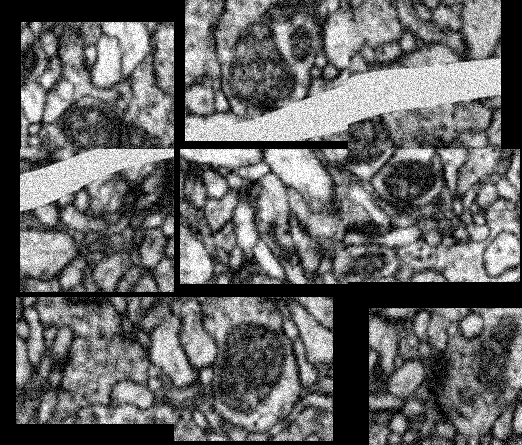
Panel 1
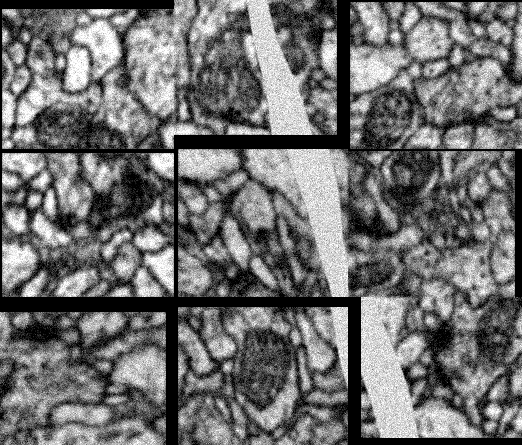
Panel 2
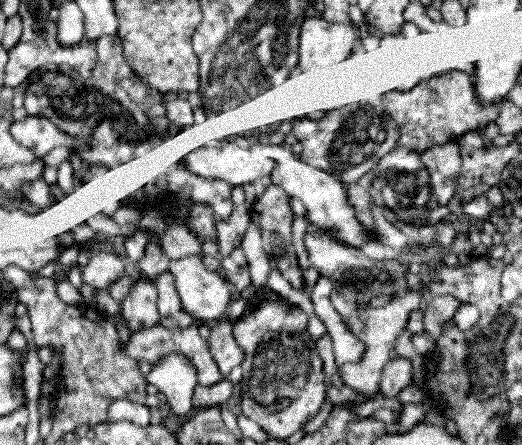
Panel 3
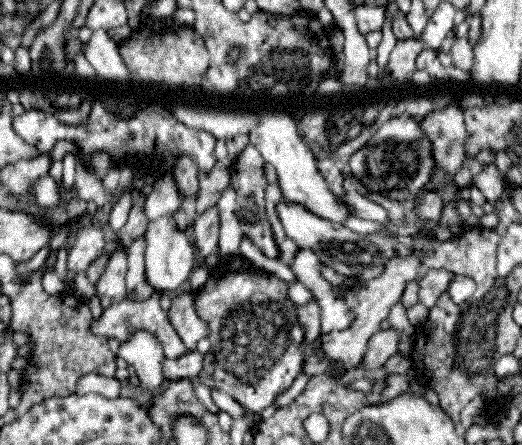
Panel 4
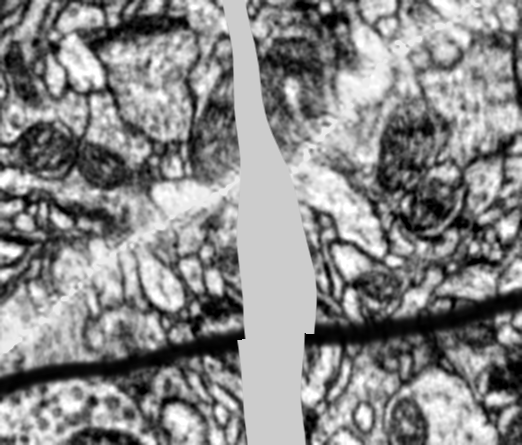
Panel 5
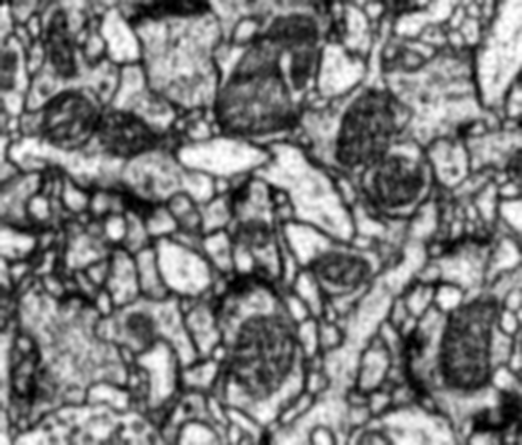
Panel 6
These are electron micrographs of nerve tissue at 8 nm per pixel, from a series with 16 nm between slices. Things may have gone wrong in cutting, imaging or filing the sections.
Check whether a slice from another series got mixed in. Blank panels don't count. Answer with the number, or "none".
none

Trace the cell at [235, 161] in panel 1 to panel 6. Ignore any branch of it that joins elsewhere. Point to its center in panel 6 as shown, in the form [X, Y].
[224, 157]

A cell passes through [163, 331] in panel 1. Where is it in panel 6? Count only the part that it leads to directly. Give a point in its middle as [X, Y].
[160, 361]

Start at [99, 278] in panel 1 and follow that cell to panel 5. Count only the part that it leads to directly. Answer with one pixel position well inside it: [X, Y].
[68, 261]

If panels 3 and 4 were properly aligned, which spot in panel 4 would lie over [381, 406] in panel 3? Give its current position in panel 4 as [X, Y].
[362, 377]

